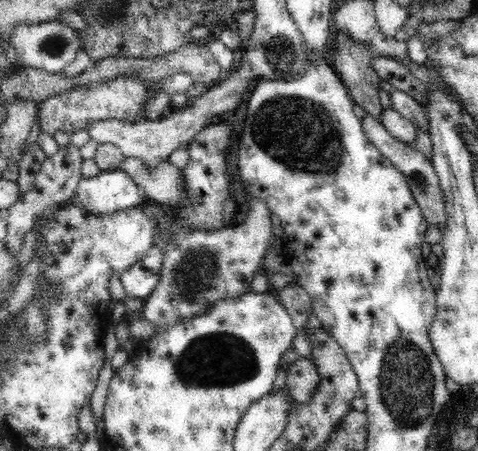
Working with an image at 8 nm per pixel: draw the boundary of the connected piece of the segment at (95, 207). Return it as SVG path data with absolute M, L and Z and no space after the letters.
M120 168L100 171L94 178L82 177L76 198L86 211L96 215L109 215L148 202L144 189Z

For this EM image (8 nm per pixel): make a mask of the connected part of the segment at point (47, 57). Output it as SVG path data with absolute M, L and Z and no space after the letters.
M58 19L40 24L18 24L14 27L8 43L18 54L18 60L22 67L32 67L49 73L61 72L74 60L76 54L83 50L81 37L84 32L80 33L69 25L61 23Z

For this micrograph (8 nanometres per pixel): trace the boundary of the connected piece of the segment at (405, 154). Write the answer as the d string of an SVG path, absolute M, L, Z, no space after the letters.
M365 115L364 118L362 118L361 123L369 141L372 142L387 159L390 159L392 164L394 164L401 174L404 174L406 177L412 195L414 195L416 203L420 205L424 220L428 223L428 226L430 224L436 224L442 229L442 234L444 234L446 226L444 199L442 196L442 189L440 188L439 178L435 173L433 163L429 162L422 153L418 152L415 148L412 148L410 143L402 142L390 135L379 118Z

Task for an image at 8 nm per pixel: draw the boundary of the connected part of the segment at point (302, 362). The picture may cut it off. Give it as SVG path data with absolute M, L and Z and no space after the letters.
M298 357L290 364L285 387L295 402L306 404L319 385L318 367L310 357Z

